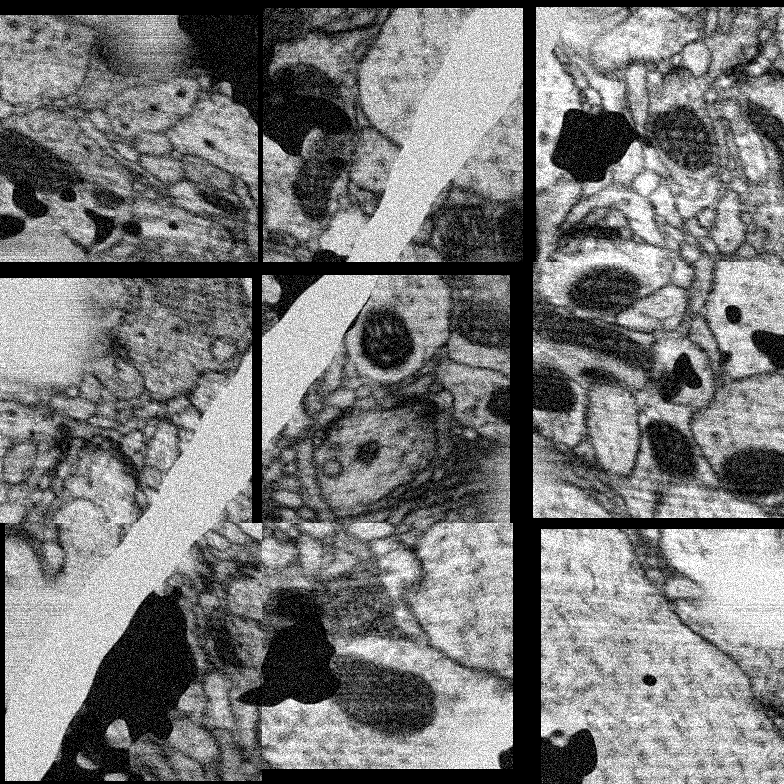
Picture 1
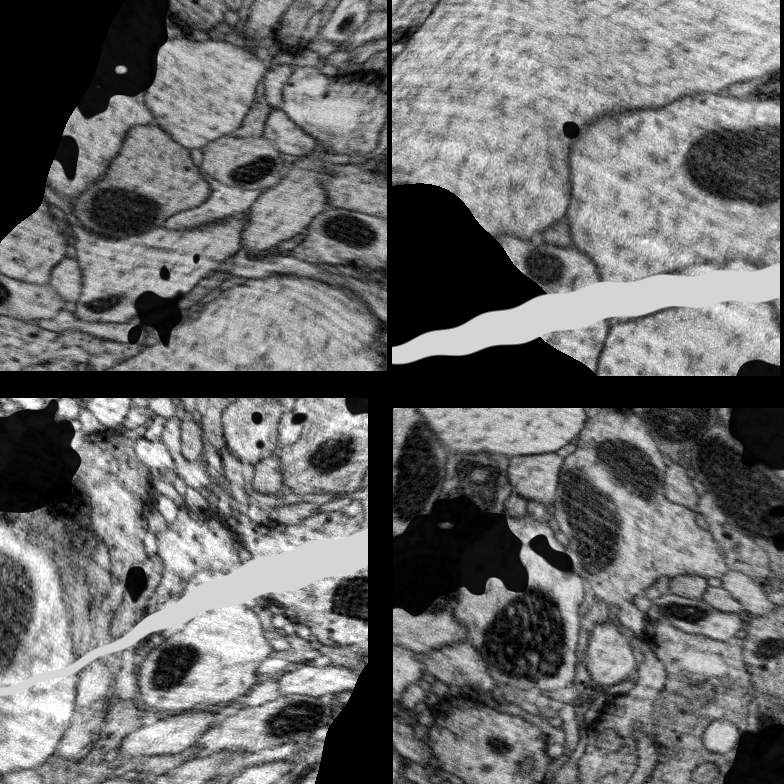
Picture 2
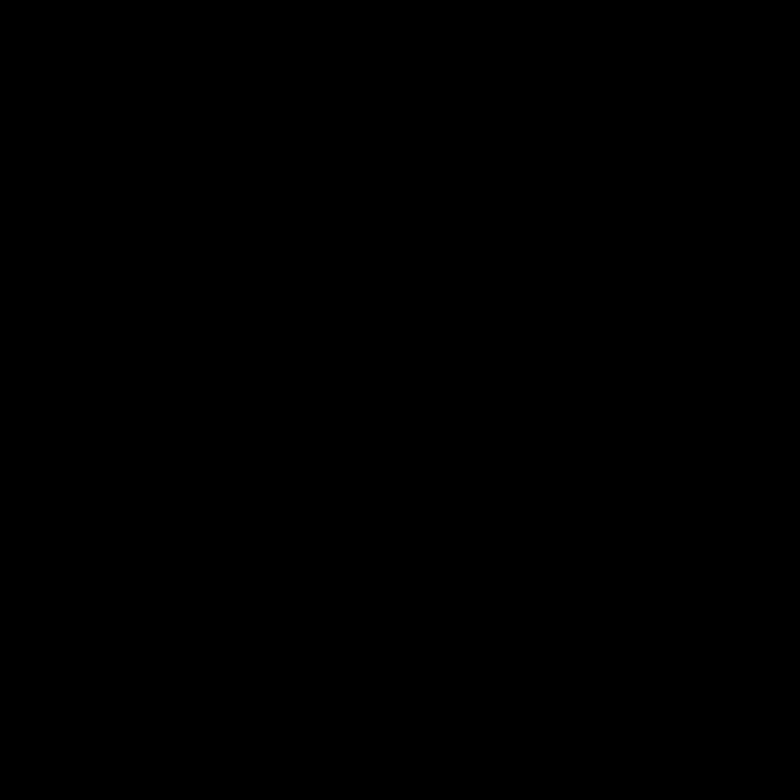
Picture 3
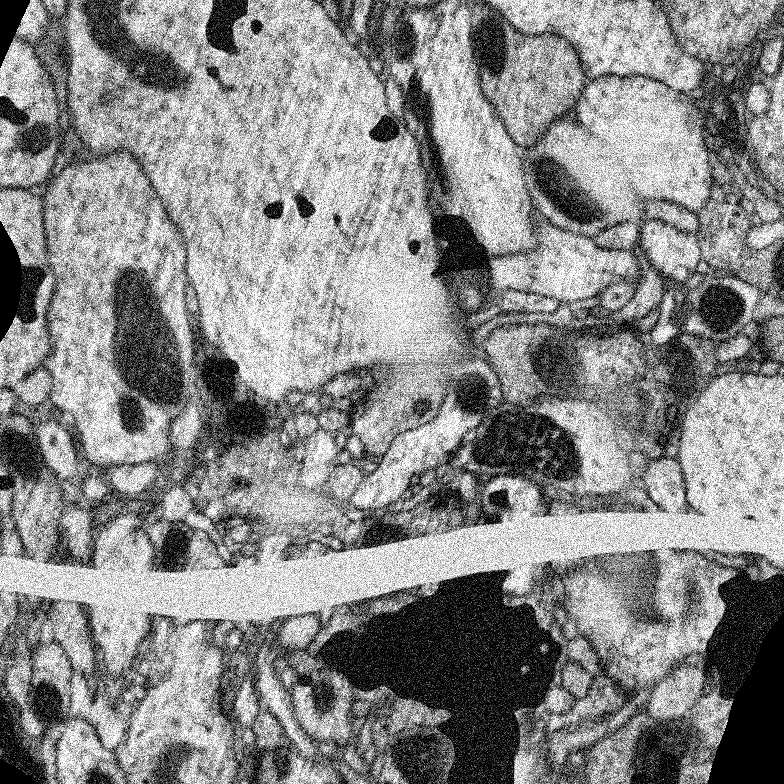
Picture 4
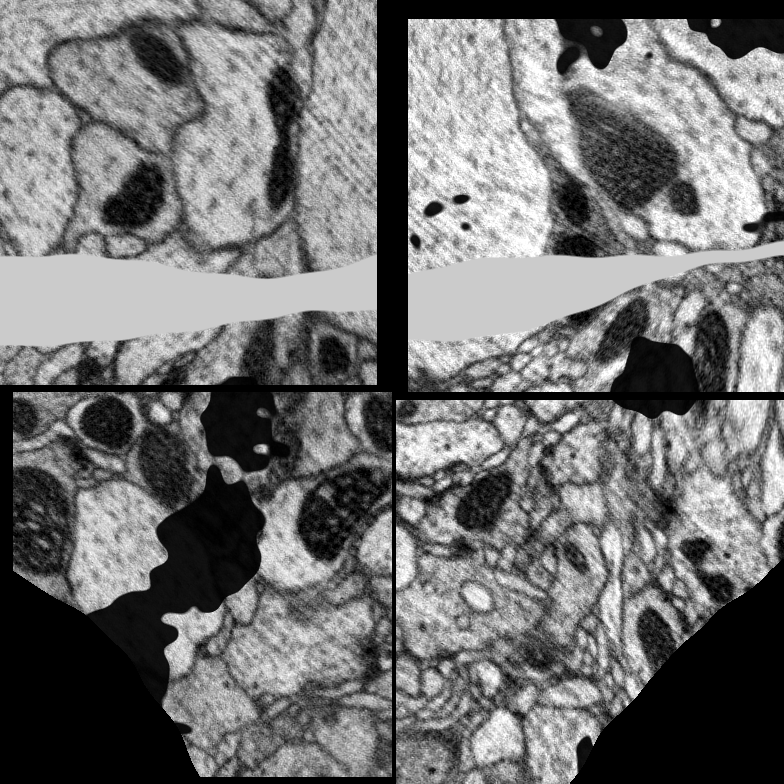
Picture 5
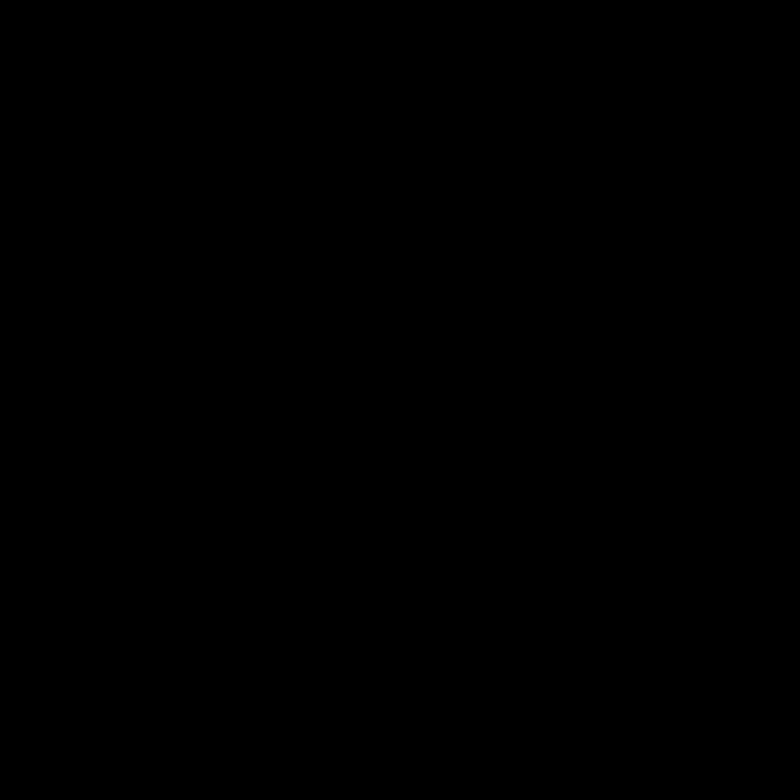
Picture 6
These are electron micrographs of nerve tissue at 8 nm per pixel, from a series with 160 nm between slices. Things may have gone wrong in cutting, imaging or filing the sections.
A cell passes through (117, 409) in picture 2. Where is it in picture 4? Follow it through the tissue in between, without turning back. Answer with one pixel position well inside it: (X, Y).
(345, 482)

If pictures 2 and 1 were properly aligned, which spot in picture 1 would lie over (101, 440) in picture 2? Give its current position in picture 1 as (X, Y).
(288, 537)

